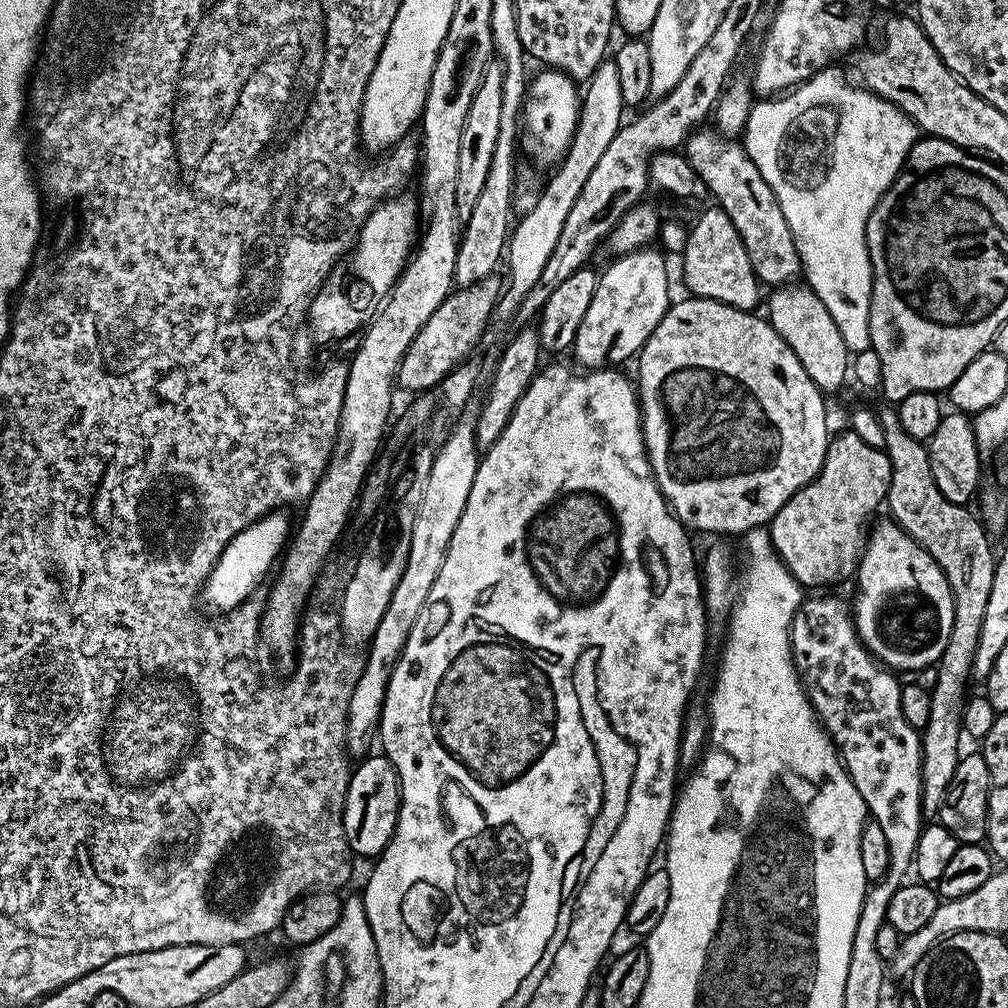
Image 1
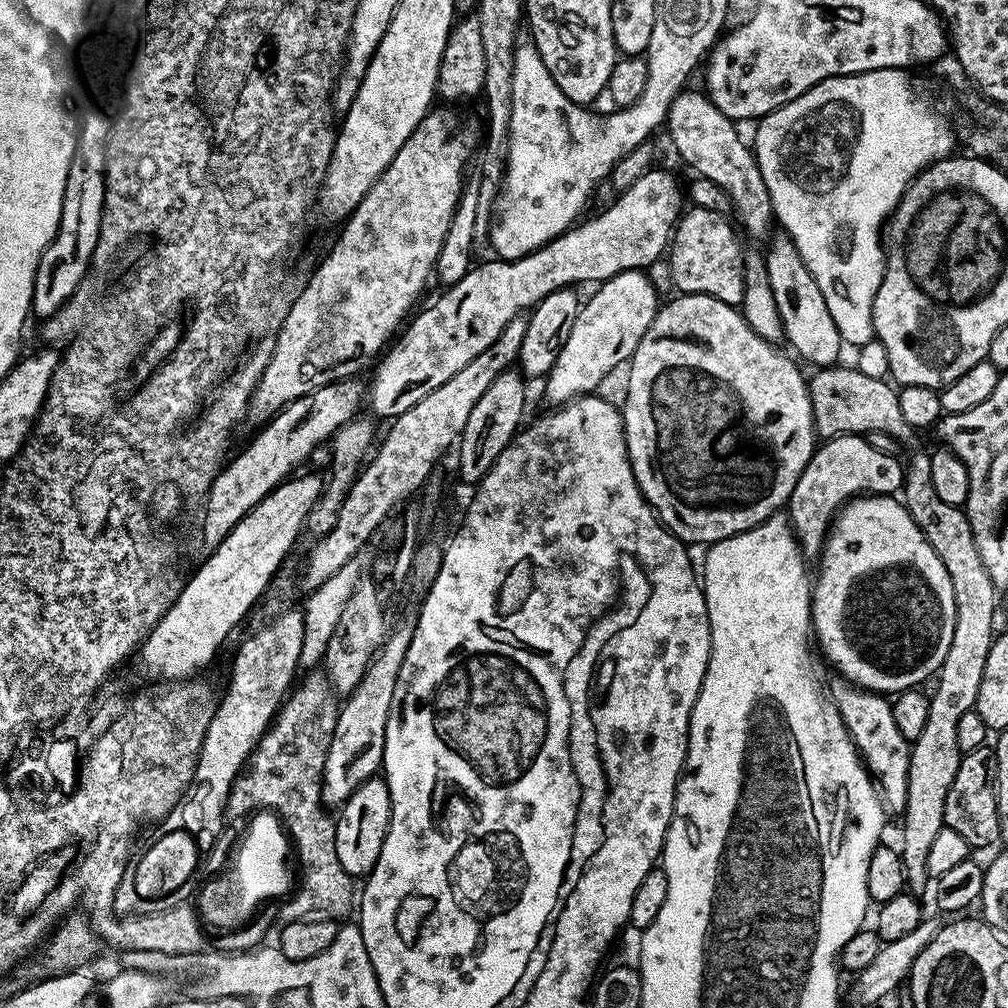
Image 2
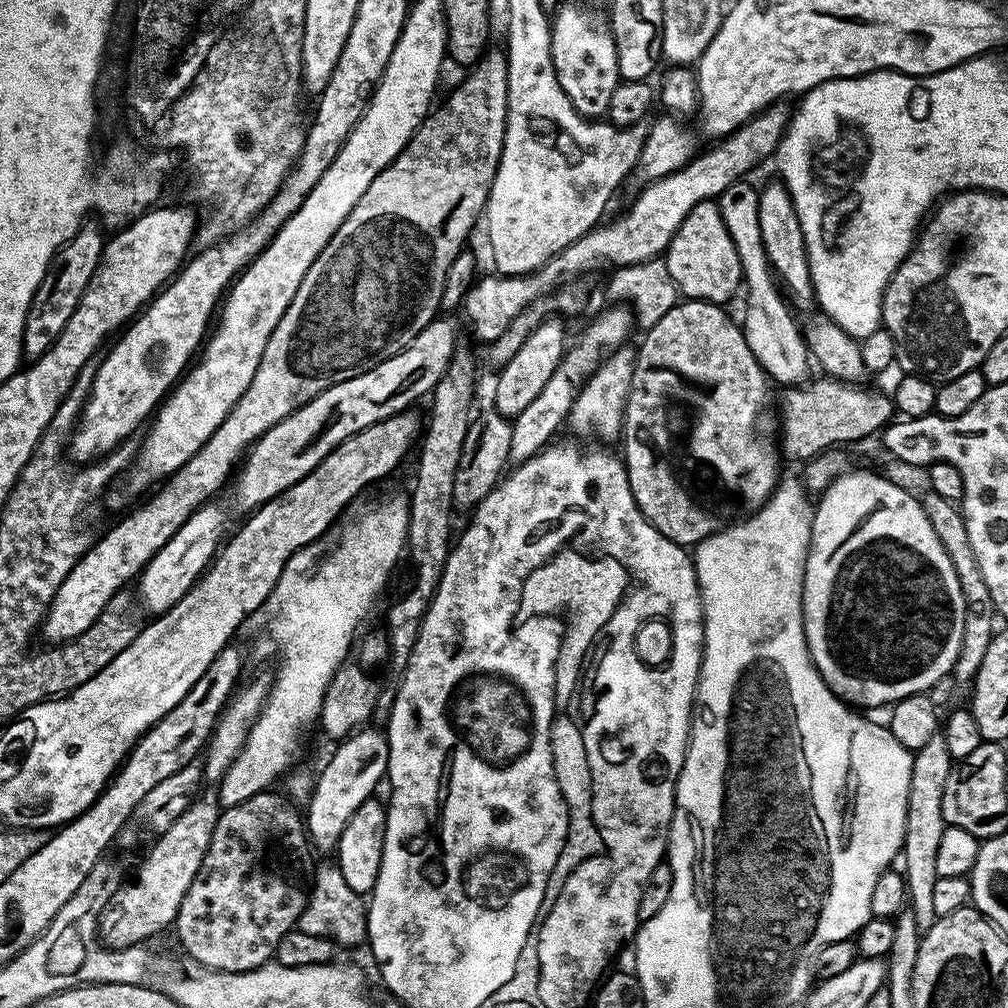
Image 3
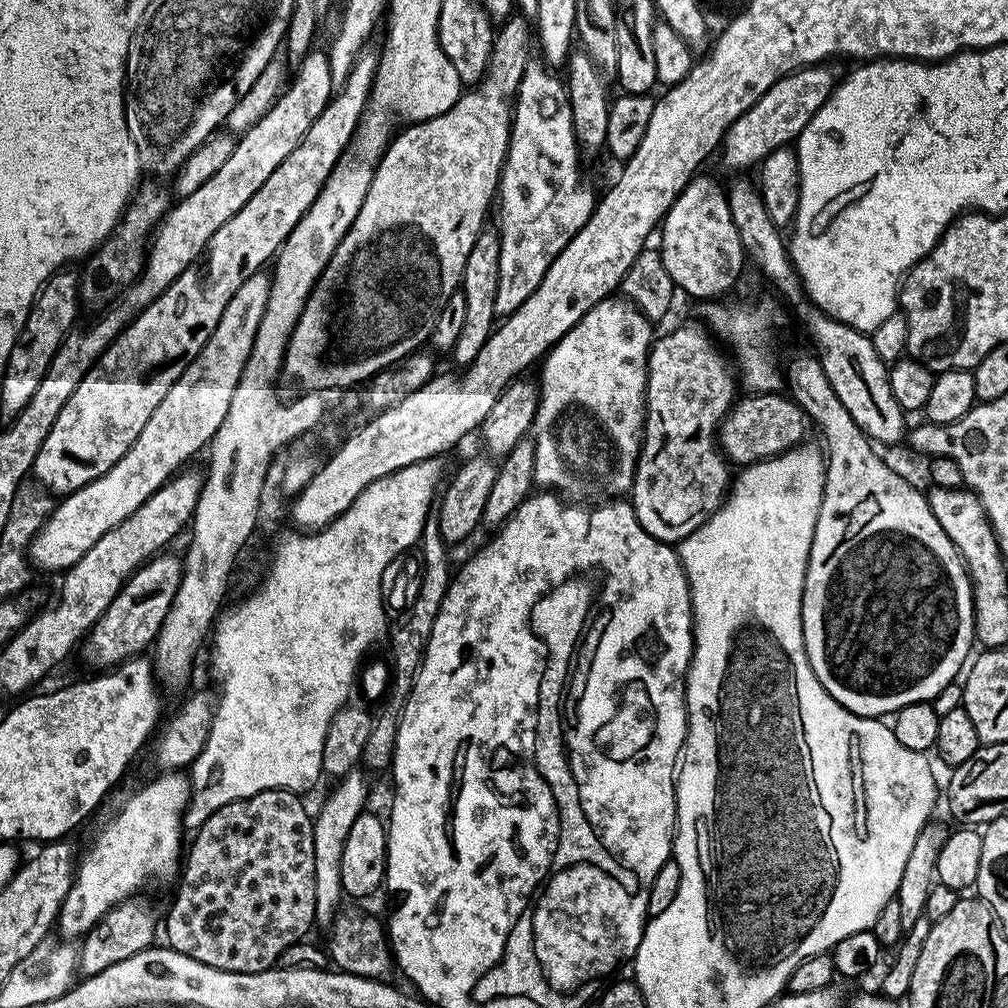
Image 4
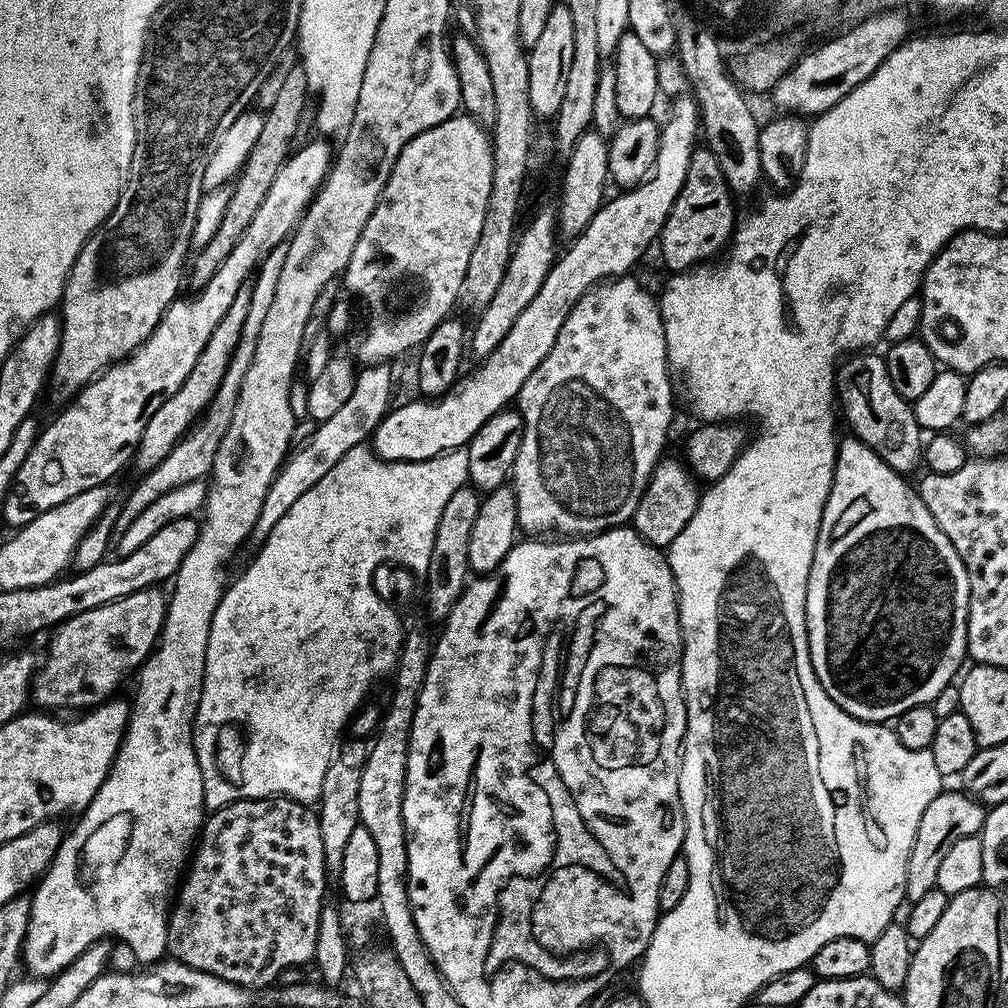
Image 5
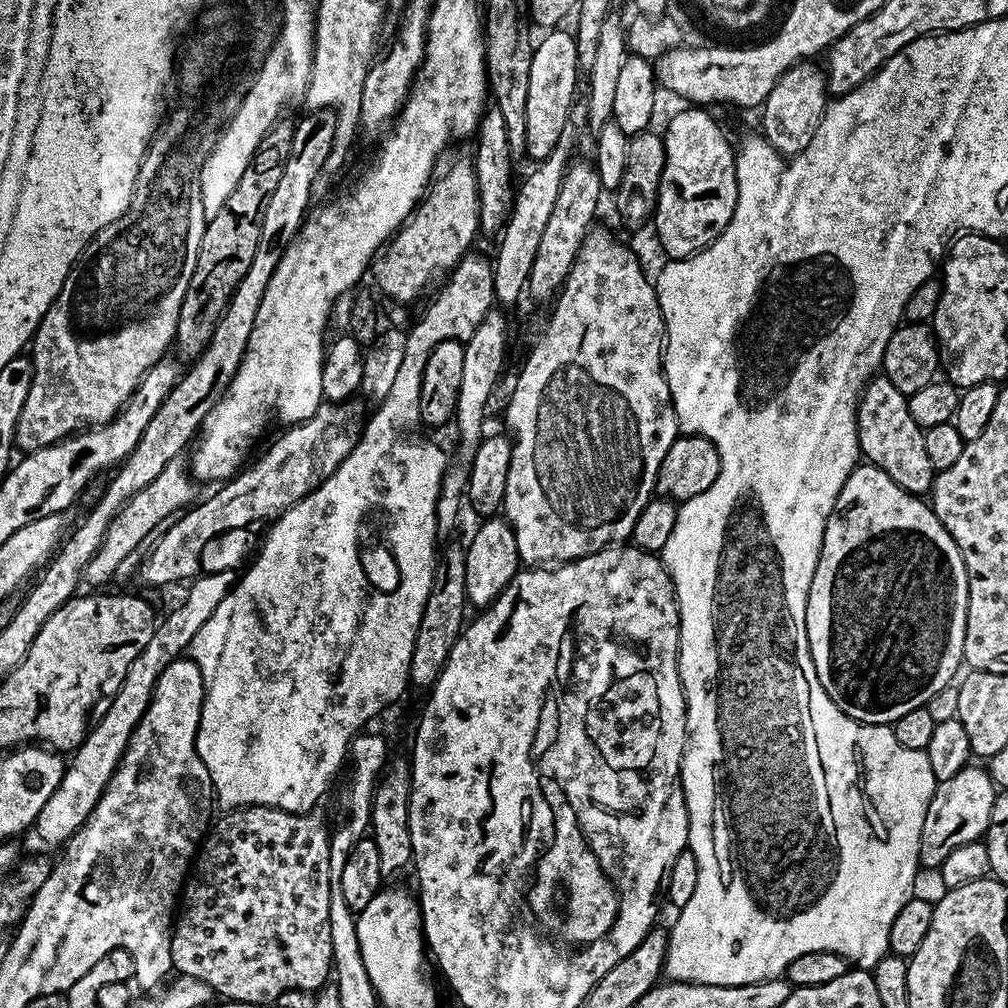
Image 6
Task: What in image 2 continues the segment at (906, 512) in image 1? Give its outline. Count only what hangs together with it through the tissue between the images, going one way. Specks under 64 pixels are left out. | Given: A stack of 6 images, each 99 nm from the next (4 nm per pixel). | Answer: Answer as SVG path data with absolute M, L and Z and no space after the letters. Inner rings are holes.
M854 366L840 367L821 367L813 371L816 373L808 380L808 393L817 437L859 436L870 432L881 432L895 438L897 445L914 443L918 432L910 426L910 422L906 422L902 409L898 407L897 389L887 379L870 378ZM927 451L916 452L906 464L902 487L902 503L914 518L918 530L934 546L934 554L942 558L946 574L950 574L950 586L954 586L954 638L950 638L950 650L942 662L939 675L939 692L928 698L930 715L922 734L910 744L910 770L906 784L906 806L902 813L904 825L900 828L898 851L904 863L904 879L909 893L920 894L930 884L926 858L930 858L930 846L944 829L946 794L954 786L954 774L958 774L960 757L958 746L958 721L962 714L973 711L978 698L978 686L982 686L982 670L986 670L986 658L990 658L990 646L997 635L996 583L990 578L978 554L978 542L974 542L974 530L964 508L942 502L930 482L930 455Z

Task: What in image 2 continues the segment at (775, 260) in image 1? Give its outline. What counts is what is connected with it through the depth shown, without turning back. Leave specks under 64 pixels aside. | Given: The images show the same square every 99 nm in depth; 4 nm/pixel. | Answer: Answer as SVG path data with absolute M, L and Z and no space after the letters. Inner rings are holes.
M703 91L679 92L670 106L666 121L666 133L672 139L677 154L696 171L697 177L714 182L726 190L731 211L736 211L740 219L739 227L744 227L754 239L763 241L774 228L772 199L766 190L762 170L756 165L755 151L749 145L748 148L744 145L736 128L739 127L734 121L722 114L722 110L718 110L718 106L714 106Z

